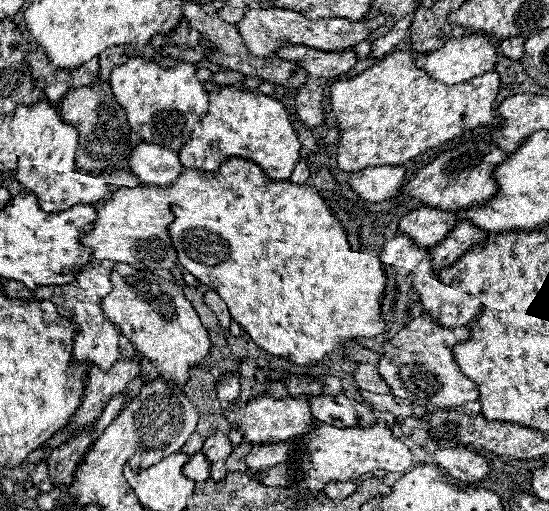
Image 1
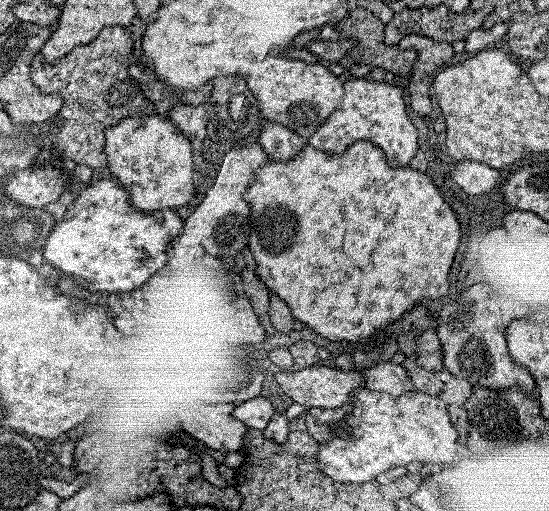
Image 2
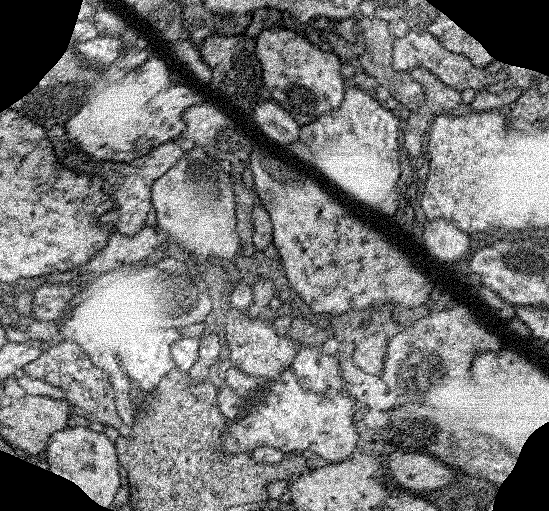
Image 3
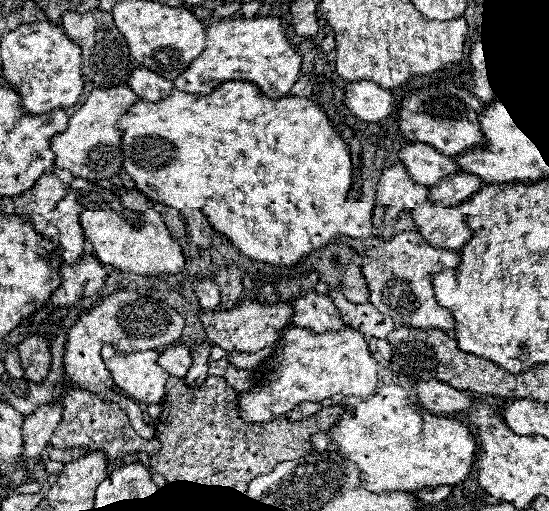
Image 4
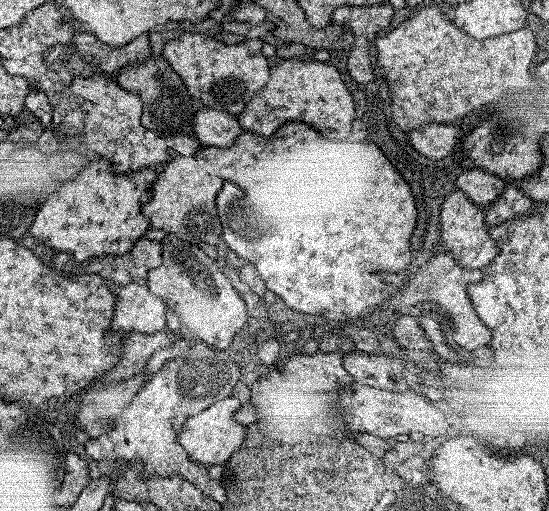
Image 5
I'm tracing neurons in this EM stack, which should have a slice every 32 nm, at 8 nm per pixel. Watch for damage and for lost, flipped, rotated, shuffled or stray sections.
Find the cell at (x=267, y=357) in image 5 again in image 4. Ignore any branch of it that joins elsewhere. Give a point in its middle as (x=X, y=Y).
(x=209, y=294)

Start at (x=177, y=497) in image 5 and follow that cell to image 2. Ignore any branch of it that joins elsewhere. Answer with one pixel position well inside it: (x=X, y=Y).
(x=151, y=467)

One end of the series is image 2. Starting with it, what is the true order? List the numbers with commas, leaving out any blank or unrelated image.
2, 4, 3, 1, 5

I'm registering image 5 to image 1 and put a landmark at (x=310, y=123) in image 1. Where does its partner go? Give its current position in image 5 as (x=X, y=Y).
(x=361, y=82)

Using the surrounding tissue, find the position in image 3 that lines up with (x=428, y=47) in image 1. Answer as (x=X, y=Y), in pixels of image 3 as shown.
(x=523, y=127)

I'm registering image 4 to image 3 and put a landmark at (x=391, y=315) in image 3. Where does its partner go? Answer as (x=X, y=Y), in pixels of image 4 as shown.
(x=353, y=249)

